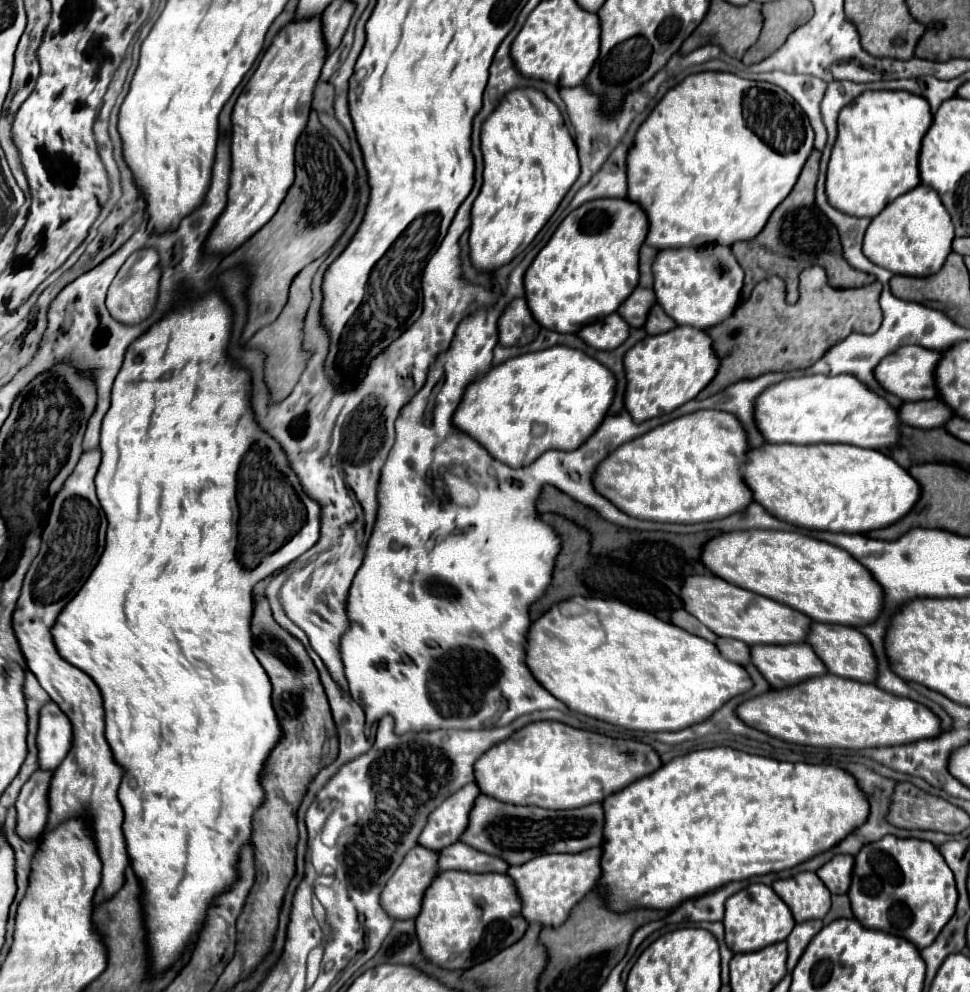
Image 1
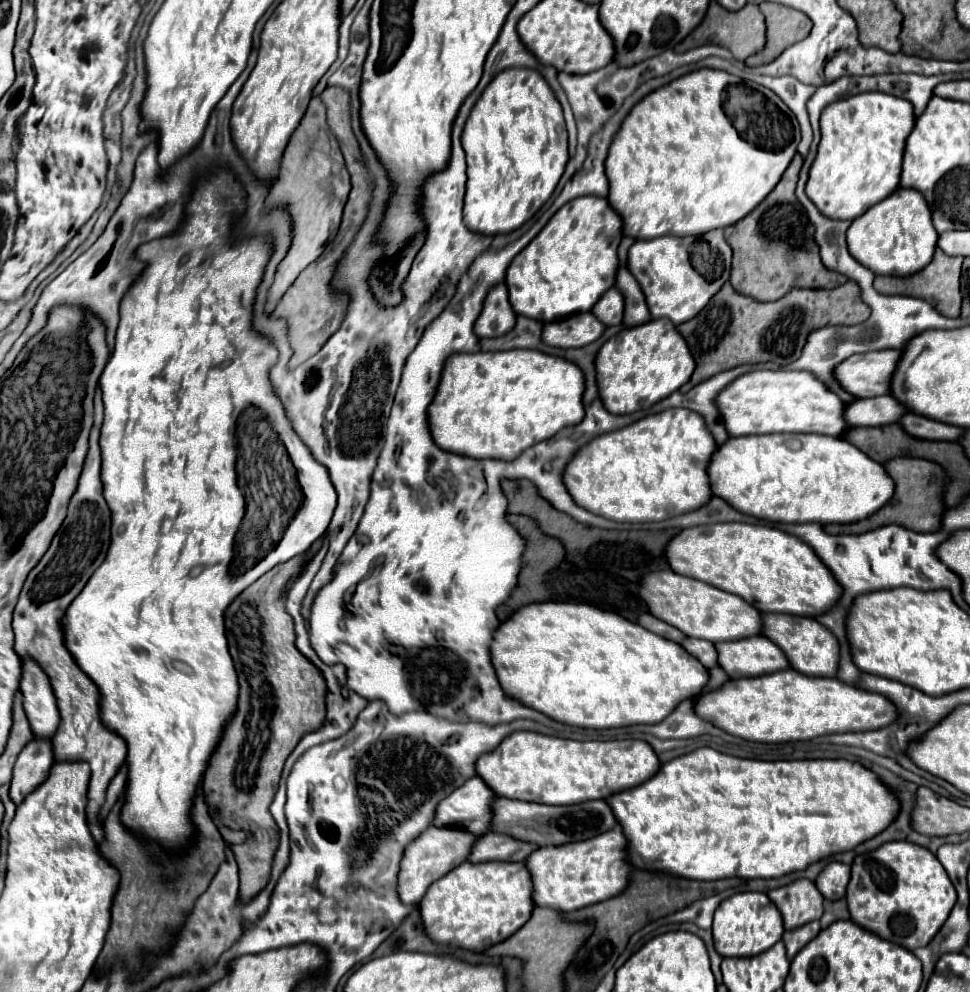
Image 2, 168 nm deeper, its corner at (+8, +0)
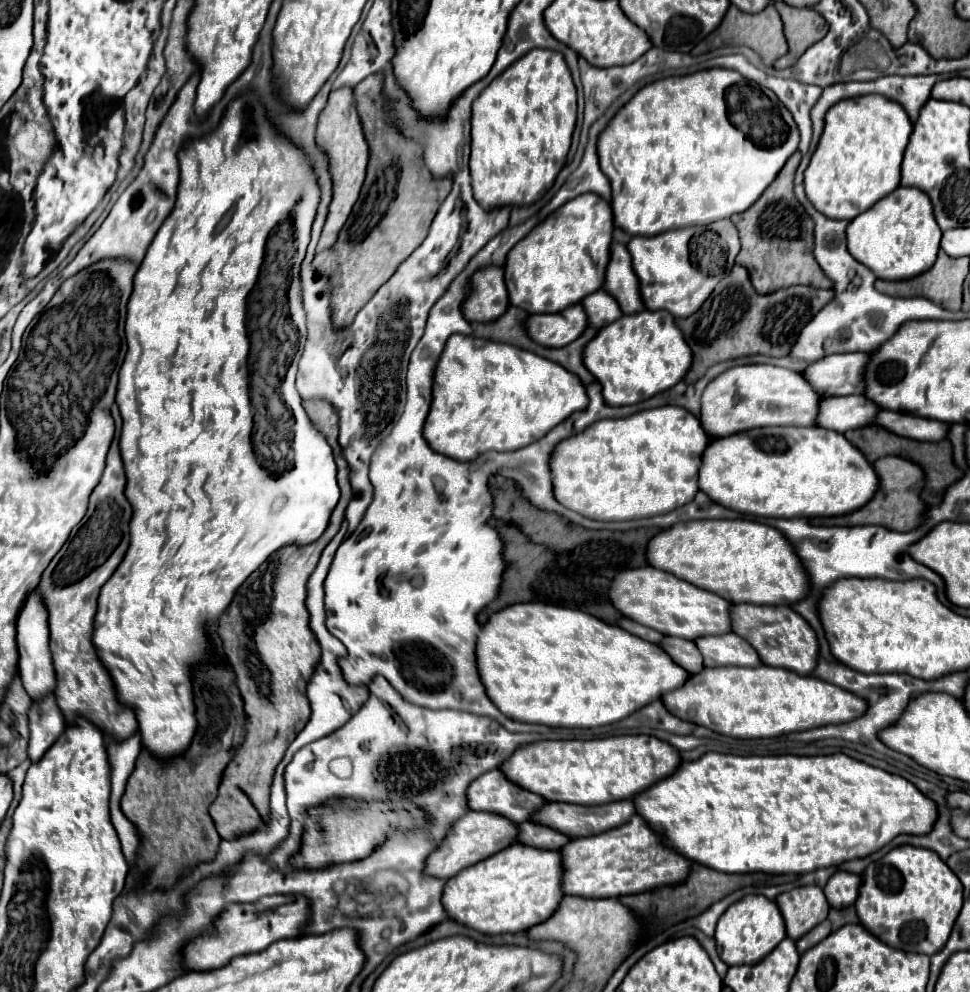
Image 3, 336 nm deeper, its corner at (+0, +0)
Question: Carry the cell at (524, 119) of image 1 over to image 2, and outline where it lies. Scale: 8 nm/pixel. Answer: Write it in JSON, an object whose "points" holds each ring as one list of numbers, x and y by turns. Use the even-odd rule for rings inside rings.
{"points":[[531,68,497,74,473,106,461,134,467,158,465,224,481,234,503,234,525,224,555,190,567,154,563,108,547,80]]}

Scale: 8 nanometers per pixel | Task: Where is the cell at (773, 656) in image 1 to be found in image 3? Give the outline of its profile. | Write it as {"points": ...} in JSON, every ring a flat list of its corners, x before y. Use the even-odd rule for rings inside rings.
{"points":[[721,634,721,636,709,636,695,640,699,646,705,666,717,668,717,666,763,666,757,650,741,636,737,634]]}

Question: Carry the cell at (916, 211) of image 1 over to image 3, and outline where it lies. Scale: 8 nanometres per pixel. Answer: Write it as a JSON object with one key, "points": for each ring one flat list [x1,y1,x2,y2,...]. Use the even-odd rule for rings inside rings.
{"points":[[907,186,895,188,847,226,847,246,853,258,869,266,883,280,907,280,927,272,935,264,939,242,941,228,933,218,929,196,923,190]]}

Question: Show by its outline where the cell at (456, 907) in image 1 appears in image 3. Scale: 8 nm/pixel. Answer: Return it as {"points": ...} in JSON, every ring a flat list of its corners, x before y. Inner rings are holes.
{"points":[[513,844,449,878,443,888,441,904,451,920,477,932,523,932,541,924,557,910,557,902,563,898,557,890,557,878,561,878,557,850,529,850,529,846]]}

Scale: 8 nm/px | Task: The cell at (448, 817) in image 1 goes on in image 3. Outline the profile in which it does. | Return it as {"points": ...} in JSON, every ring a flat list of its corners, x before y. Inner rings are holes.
{"points":[[491,770,473,780,467,788,467,808,473,812,491,812,509,820,513,808,537,808,545,804,533,792,527,792,503,778,501,770]]}

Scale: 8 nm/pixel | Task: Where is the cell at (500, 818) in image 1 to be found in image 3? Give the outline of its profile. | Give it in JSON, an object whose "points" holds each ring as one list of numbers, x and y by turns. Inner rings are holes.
{"points":[[619,800,619,802,609,802,603,806,577,806,577,804,561,804,561,802,551,802,551,804,543,804,537,812,533,812,533,816,529,818,535,824,547,826,551,830,557,830,569,838,581,838,581,836,593,836,593,834,601,834,605,830,623,826,625,822,629,822,629,818,635,814,635,804,631,800]]}

